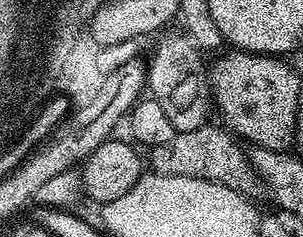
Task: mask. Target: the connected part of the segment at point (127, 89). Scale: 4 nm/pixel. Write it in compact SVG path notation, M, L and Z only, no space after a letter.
M134 59L127 62L125 66L119 66L118 69L106 79L106 82L103 83L99 95L97 95L95 99L92 99L91 103L76 110L77 114L81 116L81 137L65 137L63 141L57 141L57 145L55 145L53 149L47 148L45 144L40 146L41 157L35 155L35 169L41 169L41 173L43 173L41 179L51 178L51 175L61 175L63 172L69 170L76 170L103 142L110 140L110 138L114 136L113 128L115 128L120 121L122 124L122 122L128 118L129 110L132 109L138 101L142 100L143 94L146 92L147 69L144 64L141 66L139 62L140 60Z

